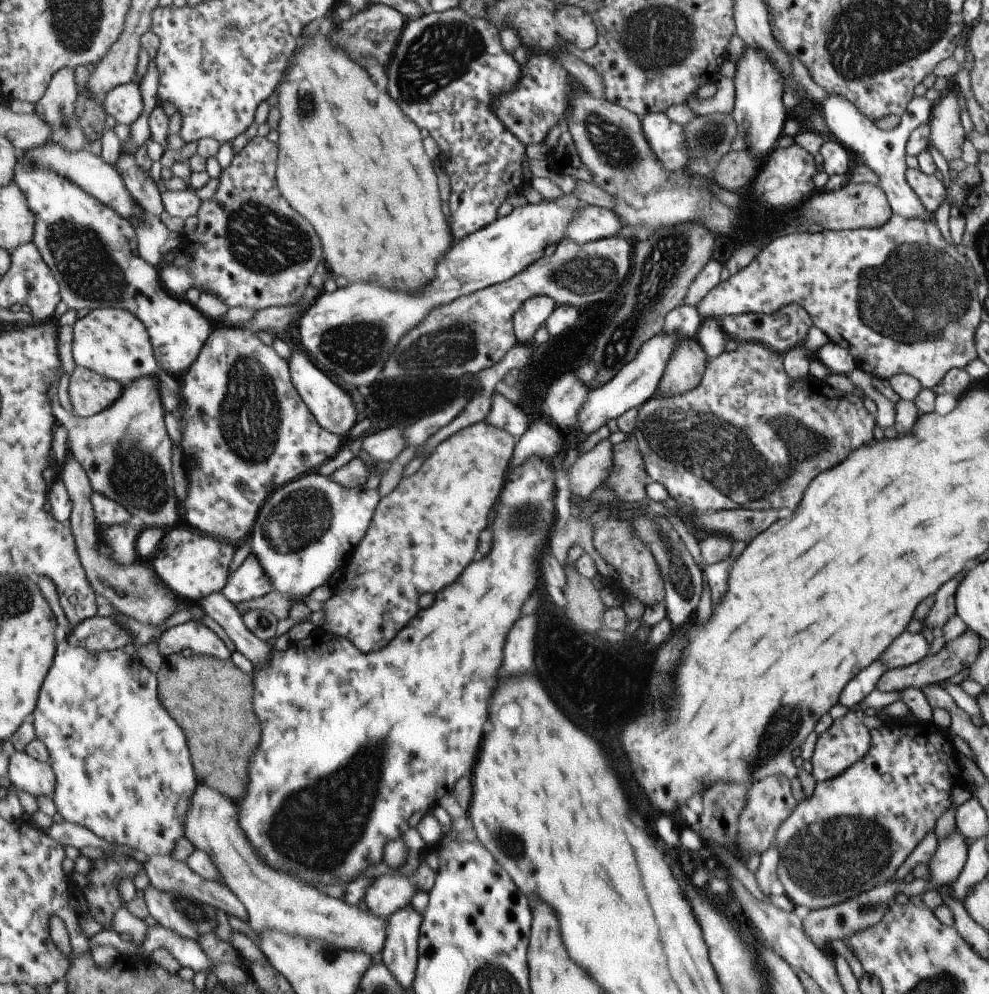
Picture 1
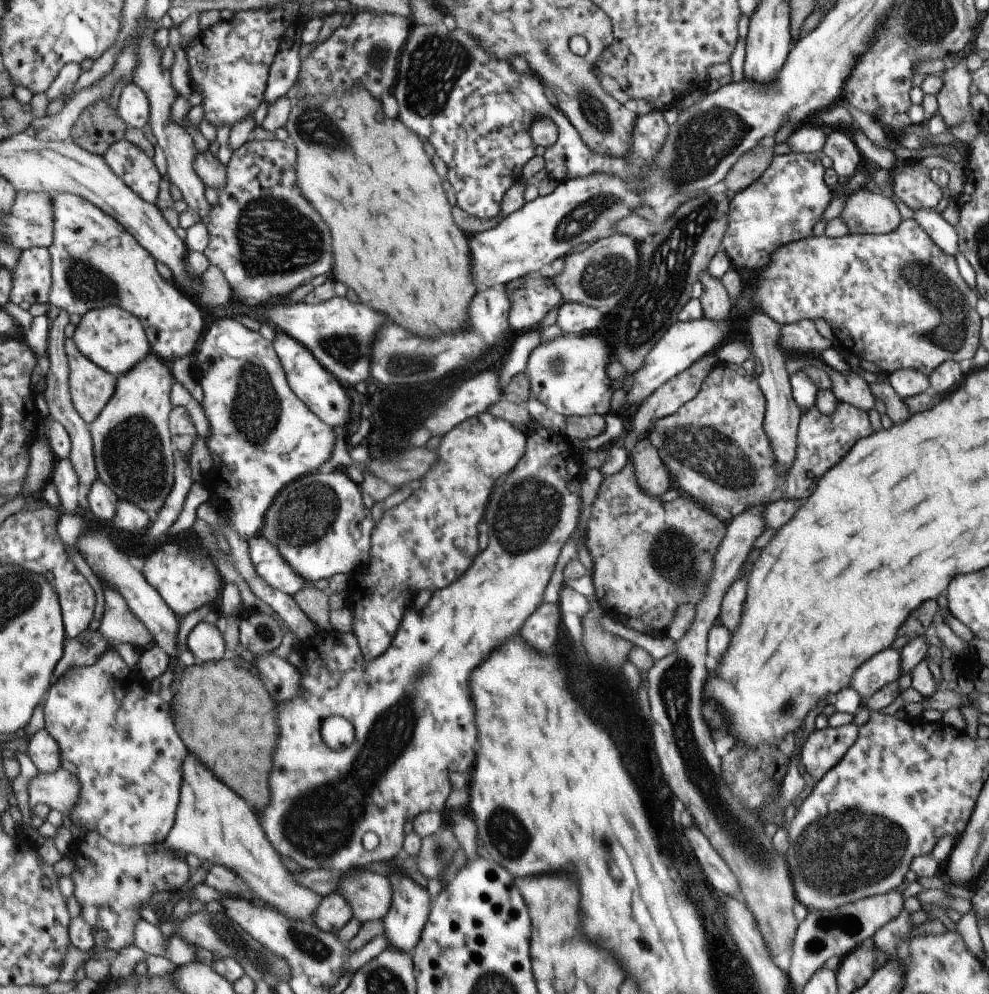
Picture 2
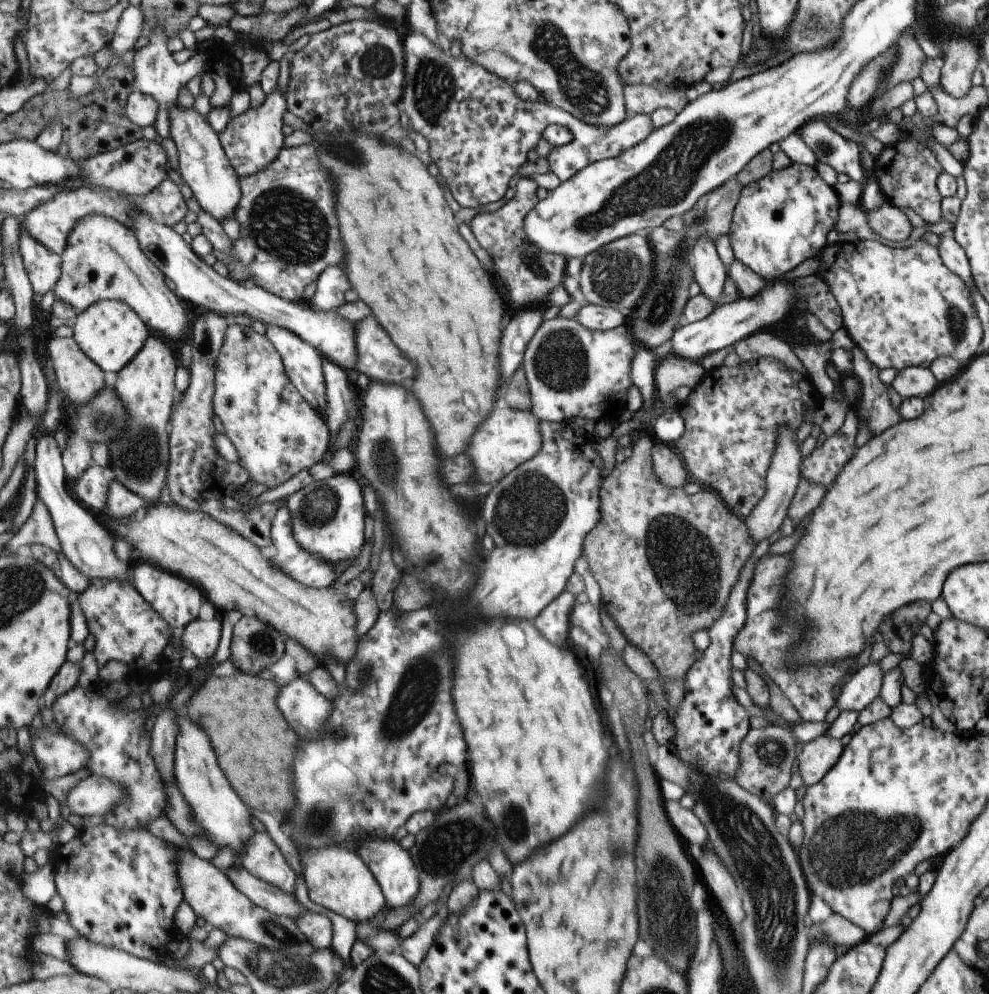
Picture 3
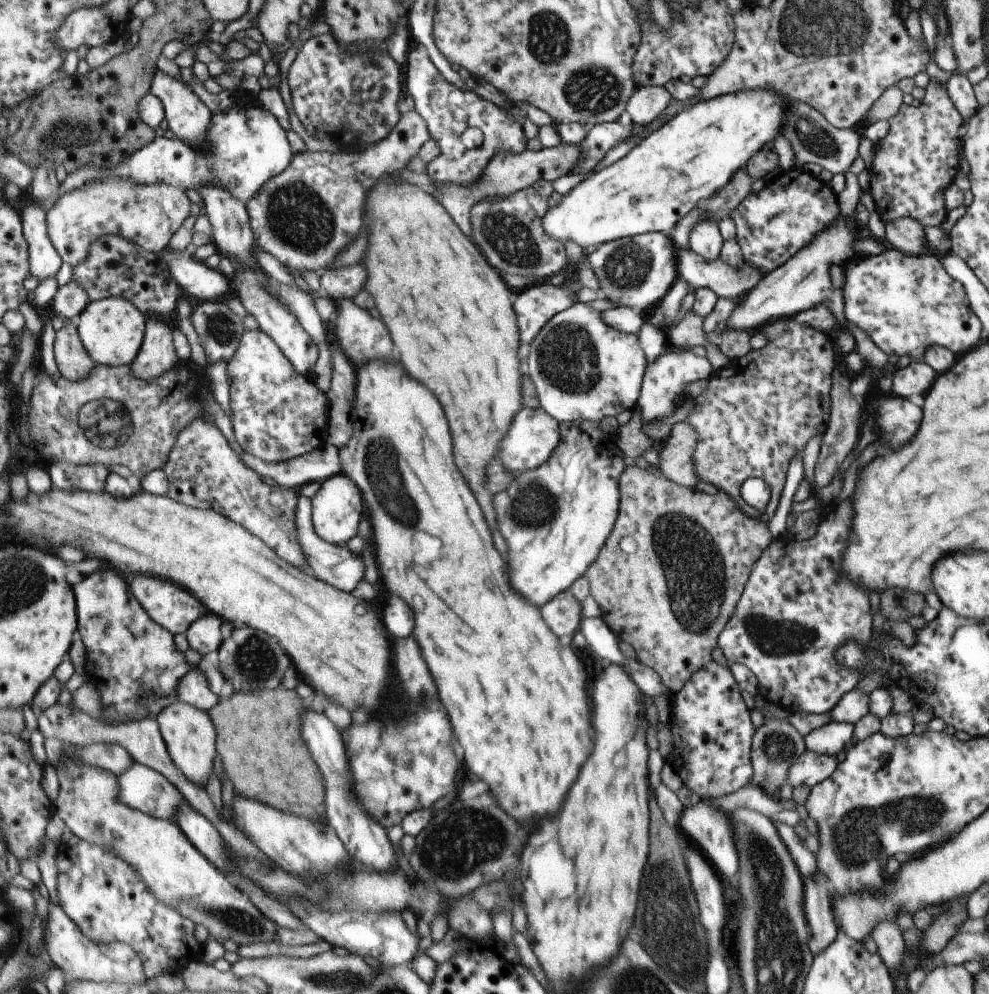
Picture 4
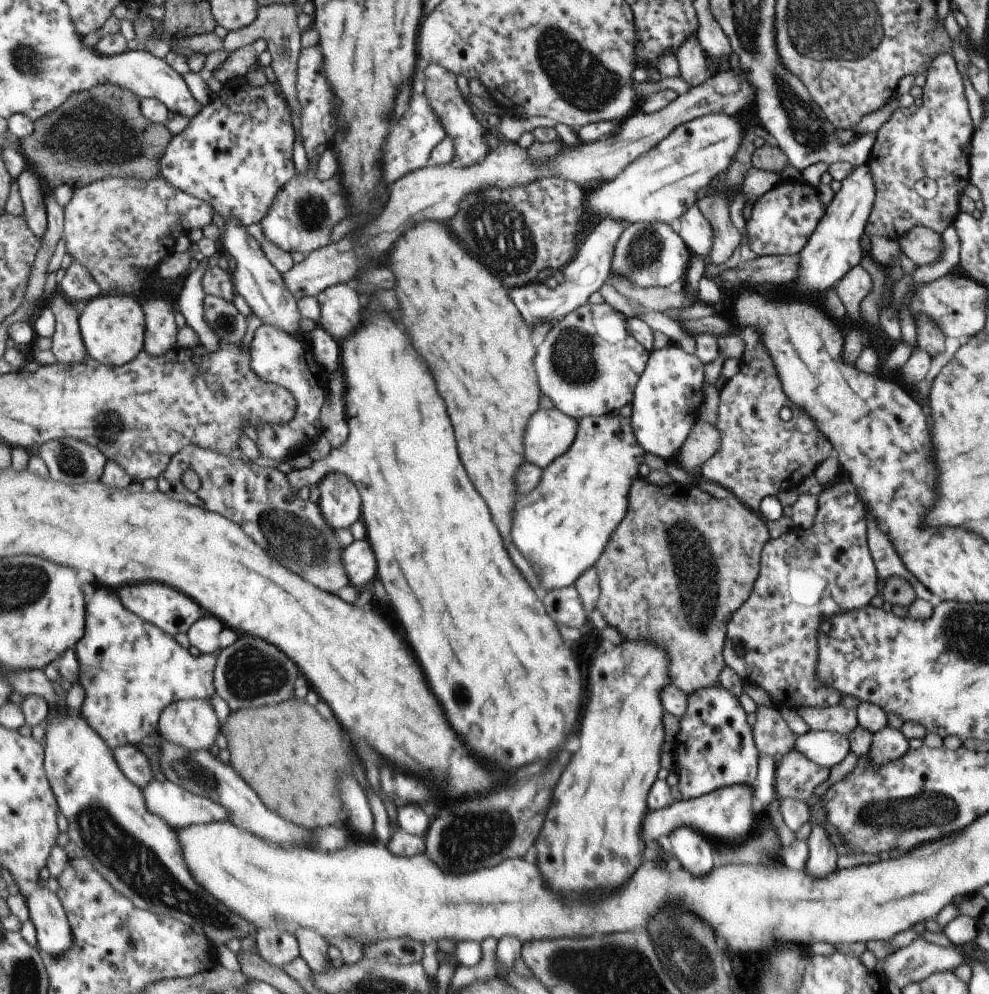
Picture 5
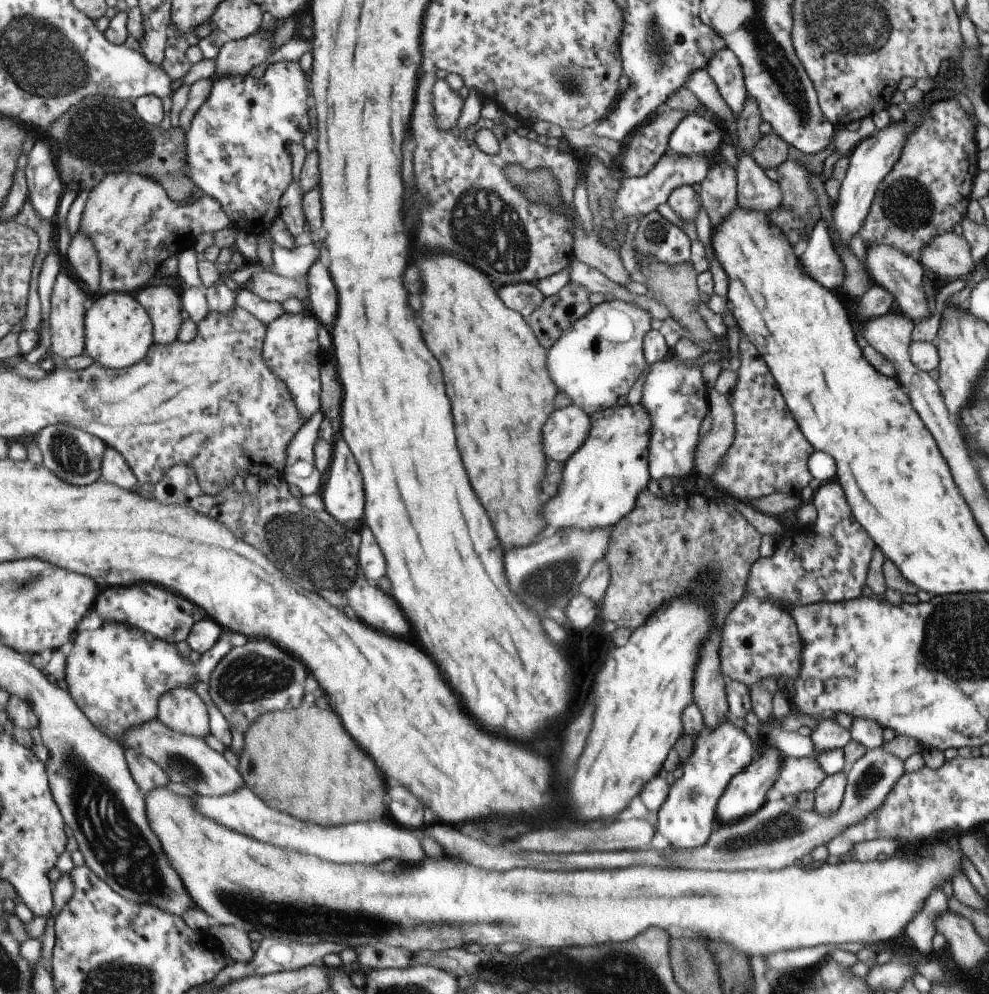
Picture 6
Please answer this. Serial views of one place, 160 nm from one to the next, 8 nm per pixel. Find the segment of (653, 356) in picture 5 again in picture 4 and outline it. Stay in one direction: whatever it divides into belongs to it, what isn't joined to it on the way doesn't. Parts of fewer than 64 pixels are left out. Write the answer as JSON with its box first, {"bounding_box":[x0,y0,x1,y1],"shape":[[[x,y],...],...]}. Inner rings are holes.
{"bounding_box":[635,349,713,425],"shape":[[[688,349],[685,350],[671,350],[671,352],[663,351],[652,363],[646,365],[644,370],[644,375],[642,376],[642,381],[640,384],[639,394],[636,400],[635,408],[640,412],[640,422],[645,425],[646,423],[651,423],[652,421],[662,421],[666,419],[675,409],[676,402],[678,397],[682,399],[686,398],[686,395],[683,393],[685,386],[691,384],[691,382],[697,382],[702,378],[710,378],[713,370],[711,365],[707,362],[705,357],[698,357],[693,355]]]}

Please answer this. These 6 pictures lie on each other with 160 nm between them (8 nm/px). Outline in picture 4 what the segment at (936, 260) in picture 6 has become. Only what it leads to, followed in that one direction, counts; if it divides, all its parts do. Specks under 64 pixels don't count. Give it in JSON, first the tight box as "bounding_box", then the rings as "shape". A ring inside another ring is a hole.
{"bounding_box":[884,217,928,257],"shape":[[[903,217],[884,224],[884,235],[890,248],[918,257],[928,253],[928,242],[924,235],[924,226],[909,217]]]}

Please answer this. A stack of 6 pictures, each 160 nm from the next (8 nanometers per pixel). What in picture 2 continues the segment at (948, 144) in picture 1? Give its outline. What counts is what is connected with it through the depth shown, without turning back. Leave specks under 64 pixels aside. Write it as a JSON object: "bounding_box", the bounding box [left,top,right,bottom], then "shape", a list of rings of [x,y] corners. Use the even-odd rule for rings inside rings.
{"bounding_box":[936,61,972,127],"shape":[[[963,61],[947,65],[939,74],[942,80],[941,88],[936,94],[937,114],[943,117],[946,127],[959,124],[967,112],[969,106],[969,84],[972,80],[970,72]]]}

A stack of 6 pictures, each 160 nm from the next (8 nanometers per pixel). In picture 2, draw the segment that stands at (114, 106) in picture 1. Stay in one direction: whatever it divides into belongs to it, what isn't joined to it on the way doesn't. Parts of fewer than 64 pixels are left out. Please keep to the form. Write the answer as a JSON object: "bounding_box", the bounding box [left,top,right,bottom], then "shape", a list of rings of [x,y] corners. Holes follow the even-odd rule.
{"bounding_box":[118,82,150,129],"shape":[[[134,82],[127,84],[120,94],[118,113],[133,129],[146,129],[150,124],[150,100]]]}

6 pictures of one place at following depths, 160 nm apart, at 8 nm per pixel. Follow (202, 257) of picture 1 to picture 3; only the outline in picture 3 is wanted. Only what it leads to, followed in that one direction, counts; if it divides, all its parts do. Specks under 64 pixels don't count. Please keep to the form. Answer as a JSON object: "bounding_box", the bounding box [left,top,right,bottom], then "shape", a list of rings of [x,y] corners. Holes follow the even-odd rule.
{"bounding_box":[213,143,347,301],"shape":[[[313,143],[308,145],[300,145],[298,147],[285,147],[279,158],[270,164],[265,170],[258,172],[256,175],[249,175],[240,179],[242,186],[243,196],[241,197],[240,207],[235,213],[235,218],[241,224],[241,235],[238,240],[234,242],[233,252],[221,252],[221,250],[213,250],[217,260],[225,262],[225,266],[229,268],[231,278],[237,280],[240,283],[248,283],[265,288],[269,292],[276,294],[277,296],[288,299],[289,301],[301,301],[303,299],[303,292],[305,287],[313,281],[318,281],[322,276],[323,272],[329,269],[331,264],[339,264],[345,254],[347,254],[347,246],[345,246],[345,240],[339,232],[339,220],[337,220],[337,194],[335,194],[335,186],[333,186],[333,180],[331,176],[321,168],[319,164],[319,150]]]}

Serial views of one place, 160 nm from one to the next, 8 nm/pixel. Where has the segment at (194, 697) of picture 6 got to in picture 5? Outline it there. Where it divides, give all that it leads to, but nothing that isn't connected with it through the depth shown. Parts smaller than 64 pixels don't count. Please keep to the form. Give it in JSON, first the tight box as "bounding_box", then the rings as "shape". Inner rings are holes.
{"bounding_box":[159,699,223,751],"shape":[[[183,699],[169,704],[160,718],[159,736],[190,751],[209,749],[217,742],[223,722],[217,718],[209,699]]]}

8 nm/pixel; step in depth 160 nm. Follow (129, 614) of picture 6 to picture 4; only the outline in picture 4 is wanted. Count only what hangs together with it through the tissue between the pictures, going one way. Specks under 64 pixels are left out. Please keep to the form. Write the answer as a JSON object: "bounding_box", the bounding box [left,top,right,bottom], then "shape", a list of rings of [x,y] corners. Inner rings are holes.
{"bounding_box":[131,576,203,634],"shape":[[[135,576],[131,584],[133,594],[148,610],[153,620],[164,625],[173,634],[186,633],[202,617],[203,604],[199,606],[199,600],[195,596],[171,584],[169,580]]]}

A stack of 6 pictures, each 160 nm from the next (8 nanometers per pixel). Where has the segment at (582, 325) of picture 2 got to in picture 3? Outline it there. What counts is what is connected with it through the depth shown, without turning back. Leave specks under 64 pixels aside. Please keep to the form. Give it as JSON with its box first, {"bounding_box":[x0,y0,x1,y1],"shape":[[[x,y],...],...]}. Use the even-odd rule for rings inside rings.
{"bounding_box":[573,303,625,331],"shape":[[[587,303],[577,309],[573,318],[585,328],[610,331],[624,324],[625,316],[615,308],[605,308]]]}

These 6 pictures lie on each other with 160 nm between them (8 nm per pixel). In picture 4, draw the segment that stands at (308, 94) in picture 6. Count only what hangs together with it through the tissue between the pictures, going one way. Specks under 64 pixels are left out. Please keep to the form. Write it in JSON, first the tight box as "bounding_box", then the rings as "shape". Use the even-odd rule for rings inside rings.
{"bounding_box":[62,96,295,206],"shape":[[[239,96],[231,108],[213,115],[209,130],[211,135],[208,136],[210,150],[200,152],[197,147],[192,147],[179,137],[157,137],[151,144],[140,148],[132,157],[127,156],[121,163],[111,166],[77,167],[62,182],[62,196],[81,188],[84,184],[95,183],[97,179],[108,179],[108,176],[115,175],[139,184],[167,183],[184,190],[195,190],[198,194],[207,185],[221,184],[247,206],[269,180],[289,168],[295,154],[291,152],[287,129],[274,112],[261,103],[243,103]]]}

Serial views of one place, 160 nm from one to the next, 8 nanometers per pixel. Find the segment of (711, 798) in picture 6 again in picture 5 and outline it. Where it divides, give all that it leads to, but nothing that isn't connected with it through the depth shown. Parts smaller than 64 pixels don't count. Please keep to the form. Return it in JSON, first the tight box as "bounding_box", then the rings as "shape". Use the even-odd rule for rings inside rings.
{"bounding_box":[671,684,758,876],"shape":[[[719,684],[687,695],[683,716],[678,719],[679,730],[672,741],[677,756],[672,771],[678,776],[676,786],[681,800],[688,801],[735,783],[754,786],[758,752],[752,739],[752,728],[747,725],[745,715],[739,701]],[[689,827],[675,828],[671,834],[673,856],[694,876],[708,874],[716,865],[713,844],[699,831]]]}

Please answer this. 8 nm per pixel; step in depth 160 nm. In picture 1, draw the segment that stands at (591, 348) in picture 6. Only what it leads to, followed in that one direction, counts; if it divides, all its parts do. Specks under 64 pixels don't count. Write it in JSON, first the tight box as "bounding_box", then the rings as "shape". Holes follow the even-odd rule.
{"bounding_box":[544,372,590,431],"shape":[[[569,372],[561,378],[559,384],[551,386],[547,398],[544,400],[545,410],[552,414],[557,428],[569,431],[576,424],[576,416],[584,405],[590,391],[582,381]]]}

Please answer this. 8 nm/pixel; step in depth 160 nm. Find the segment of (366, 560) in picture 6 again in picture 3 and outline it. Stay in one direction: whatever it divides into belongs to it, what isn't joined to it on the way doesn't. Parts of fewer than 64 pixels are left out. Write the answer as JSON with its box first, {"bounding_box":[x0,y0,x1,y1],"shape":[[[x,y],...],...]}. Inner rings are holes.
{"bounding_box":[260,504,337,588],"shape":[[[283,504],[279,512],[277,512],[277,516],[273,518],[273,524],[271,524],[271,542],[273,542],[273,546],[271,548],[267,548],[267,546],[260,548],[261,552],[271,562],[275,562],[281,568],[281,572],[285,570],[299,584],[305,584],[306,587],[311,586],[311,588],[329,588],[337,580],[334,564],[329,564],[327,560],[321,560],[317,554],[309,554],[295,540],[295,536],[293,536],[293,518],[291,518],[291,510],[287,508],[287,504]]]}

